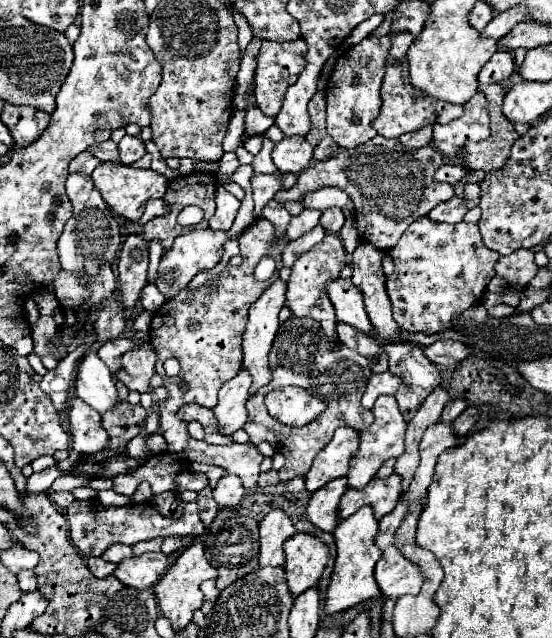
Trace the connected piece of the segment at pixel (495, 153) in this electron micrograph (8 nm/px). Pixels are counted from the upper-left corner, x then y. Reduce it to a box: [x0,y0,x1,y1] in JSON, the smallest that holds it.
[452,83,520,173]

